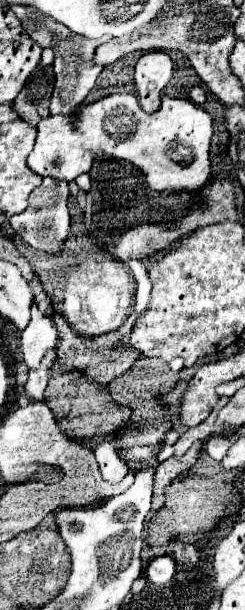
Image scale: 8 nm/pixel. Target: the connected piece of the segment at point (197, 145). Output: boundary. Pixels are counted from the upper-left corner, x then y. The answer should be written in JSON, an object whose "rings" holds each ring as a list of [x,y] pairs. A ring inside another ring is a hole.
{"rings":[[[108,95],[82,107],[74,121],[76,129],[70,125],[70,117],[64,115],[50,115],[38,123],[36,143],[26,159],[36,175],[71,182],[90,171],[94,155],[106,153],[142,169],[148,187],[154,191],[186,193],[204,187],[210,177],[212,117],[188,99],[164,95],[160,109],[146,113],[136,95]]]}

